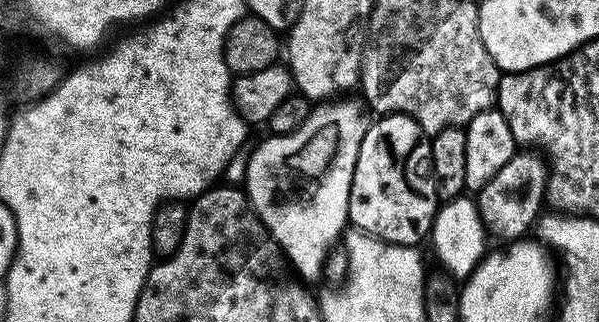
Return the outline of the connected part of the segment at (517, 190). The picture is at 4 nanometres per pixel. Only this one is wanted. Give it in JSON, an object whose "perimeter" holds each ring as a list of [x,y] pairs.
{"perimeter":[[[514,153],[513,158],[507,160],[507,164],[503,164],[495,176],[491,176],[486,186],[476,191],[477,211],[486,231],[492,237],[494,234],[497,238],[509,238],[505,240],[524,239],[525,233],[534,229],[542,213],[541,201],[546,201],[548,180],[549,172],[544,157],[541,159],[533,154]]]}

